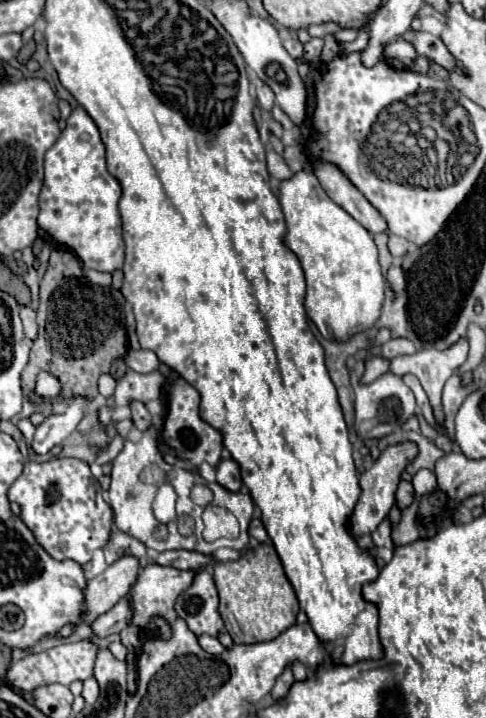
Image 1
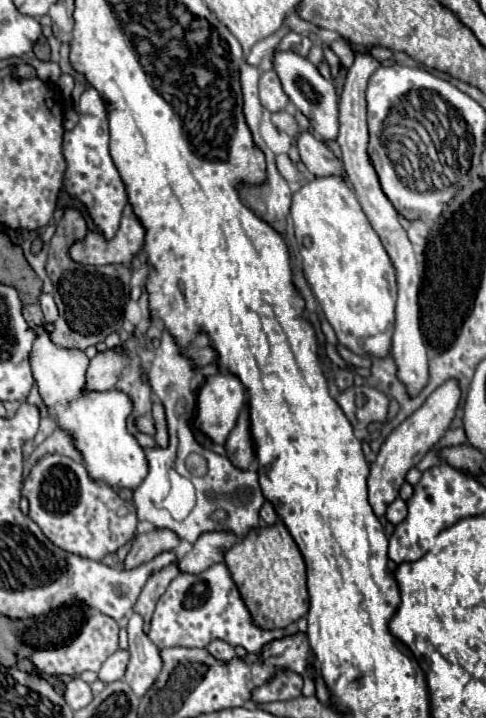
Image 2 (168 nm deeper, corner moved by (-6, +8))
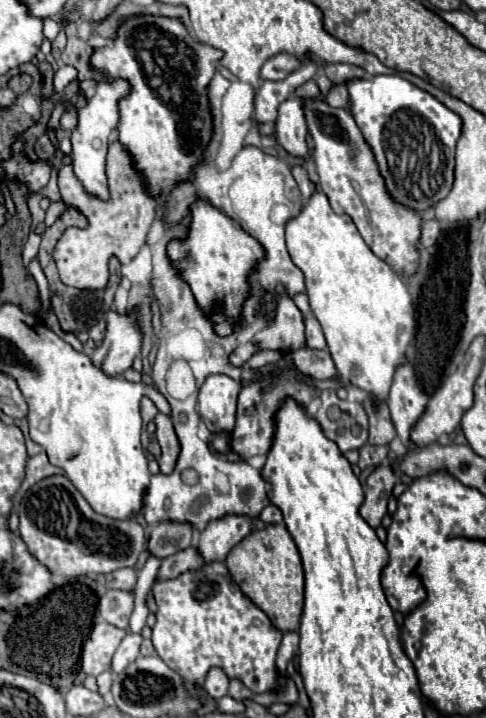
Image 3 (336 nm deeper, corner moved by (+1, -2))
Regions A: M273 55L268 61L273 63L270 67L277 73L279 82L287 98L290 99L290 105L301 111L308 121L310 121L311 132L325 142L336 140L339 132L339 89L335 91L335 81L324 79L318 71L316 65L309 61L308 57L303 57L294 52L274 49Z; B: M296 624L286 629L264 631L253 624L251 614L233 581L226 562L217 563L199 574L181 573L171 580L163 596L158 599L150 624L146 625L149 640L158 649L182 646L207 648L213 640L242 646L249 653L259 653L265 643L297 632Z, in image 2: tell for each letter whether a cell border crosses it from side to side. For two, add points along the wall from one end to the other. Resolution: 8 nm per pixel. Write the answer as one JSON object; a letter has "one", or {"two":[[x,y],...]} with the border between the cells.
{"A":"one","B":"one"}

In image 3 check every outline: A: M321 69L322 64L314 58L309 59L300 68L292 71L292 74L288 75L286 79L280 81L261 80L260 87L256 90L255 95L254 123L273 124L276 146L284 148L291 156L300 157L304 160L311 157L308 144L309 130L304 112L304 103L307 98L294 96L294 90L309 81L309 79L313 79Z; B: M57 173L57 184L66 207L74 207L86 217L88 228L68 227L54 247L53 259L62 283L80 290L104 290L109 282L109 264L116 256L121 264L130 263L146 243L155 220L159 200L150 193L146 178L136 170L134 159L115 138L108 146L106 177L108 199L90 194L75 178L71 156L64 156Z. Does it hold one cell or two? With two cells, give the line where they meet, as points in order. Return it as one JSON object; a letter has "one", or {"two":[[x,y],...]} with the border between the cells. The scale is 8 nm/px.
{"A":{"two":[[293,96],[291,95],[286,98],[278,106],[274,124]]},"B":"one"}

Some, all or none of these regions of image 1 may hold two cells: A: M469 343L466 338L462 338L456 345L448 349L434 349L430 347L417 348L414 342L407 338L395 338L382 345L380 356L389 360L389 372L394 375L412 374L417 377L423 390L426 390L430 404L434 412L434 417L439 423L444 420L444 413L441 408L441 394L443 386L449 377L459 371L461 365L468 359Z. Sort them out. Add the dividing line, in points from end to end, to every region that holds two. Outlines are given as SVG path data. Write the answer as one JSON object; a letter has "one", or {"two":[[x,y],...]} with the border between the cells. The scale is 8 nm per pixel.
{"A":{"two":[[419,349],[408,355],[398,354],[389,361]]}}

